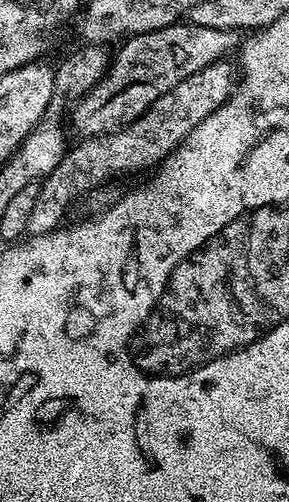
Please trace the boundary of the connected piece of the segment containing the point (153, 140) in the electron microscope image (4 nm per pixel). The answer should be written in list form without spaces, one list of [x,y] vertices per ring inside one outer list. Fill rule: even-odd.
[[[221,60],[212,65],[208,65],[202,71],[188,76],[182,80],[182,83],[175,85],[170,92],[164,93],[158,98],[138,118],[132,121],[128,126],[121,130],[116,130],[110,134],[100,134],[98,137],[86,138],[77,141],[77,145],[72,145],[65,151],[62,160],[58,162],[58,167],[47,175],[40,185],[38,201],[34,204],[33,211],[30,212],[29,223],[26,232],[29,235],[42,235],[48,231],[56,229],[63,221],[63,214],[68,206],[82,194],[90,191],[92,188],[104,183],[106,180],[124,174],[134,172],[148,166],[155,167],[176,149],[181,140],[183,140],[190,131],[198,126],[211,112],[217,110],[224,103],[236,87],[236,70],[229,65],[230,62]]]

